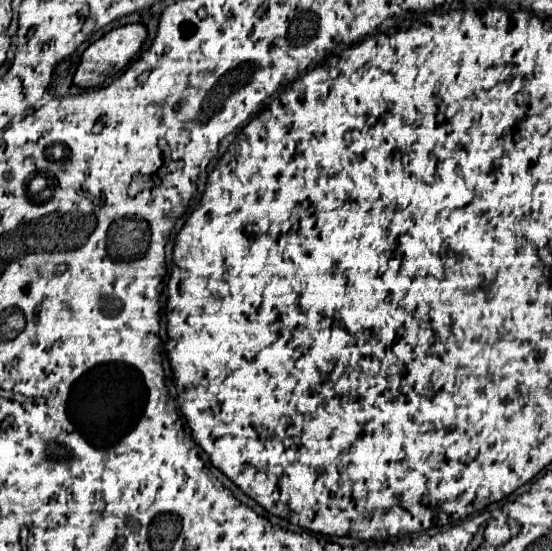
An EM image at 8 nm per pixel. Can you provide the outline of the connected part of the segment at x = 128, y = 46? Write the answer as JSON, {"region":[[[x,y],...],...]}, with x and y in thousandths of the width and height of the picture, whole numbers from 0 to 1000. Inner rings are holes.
{"region":[[[232,44],[232,47],[217,47],[192,58],[185,69],[178,69],[170,80],[163,80],[152,91],[149,109],[134,131],[130,152],[141,160],[174,160],[196,138],[210,138],[239,109],[239,102],[246,102],[261,73],[264,73],[264,51],[257,44]]]}

